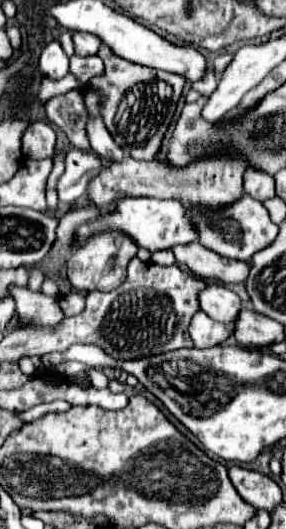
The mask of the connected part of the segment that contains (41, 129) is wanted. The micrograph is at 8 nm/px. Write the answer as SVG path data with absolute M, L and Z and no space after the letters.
M32 122L30 128L24 132L24 156L40 160L40 158L52 158L56 136L54 136L54 128L46 122Z

